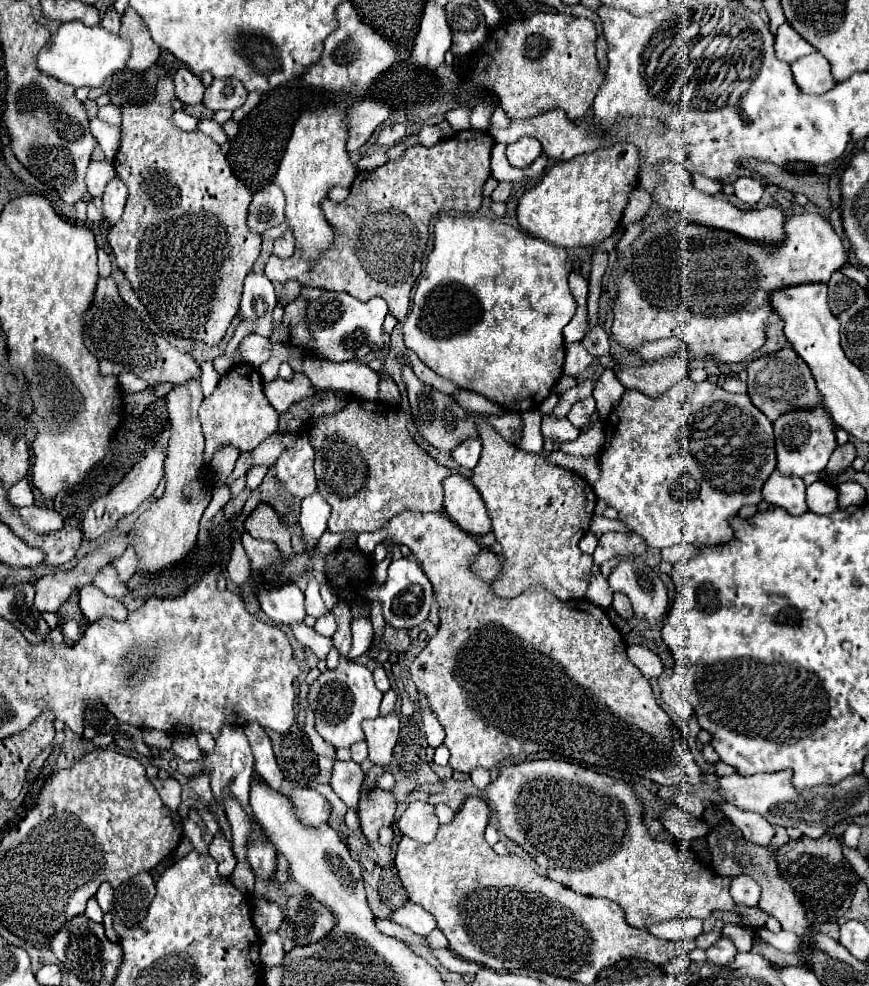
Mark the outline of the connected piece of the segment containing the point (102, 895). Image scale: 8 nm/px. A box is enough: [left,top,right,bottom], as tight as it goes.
[97,883,113,913]

